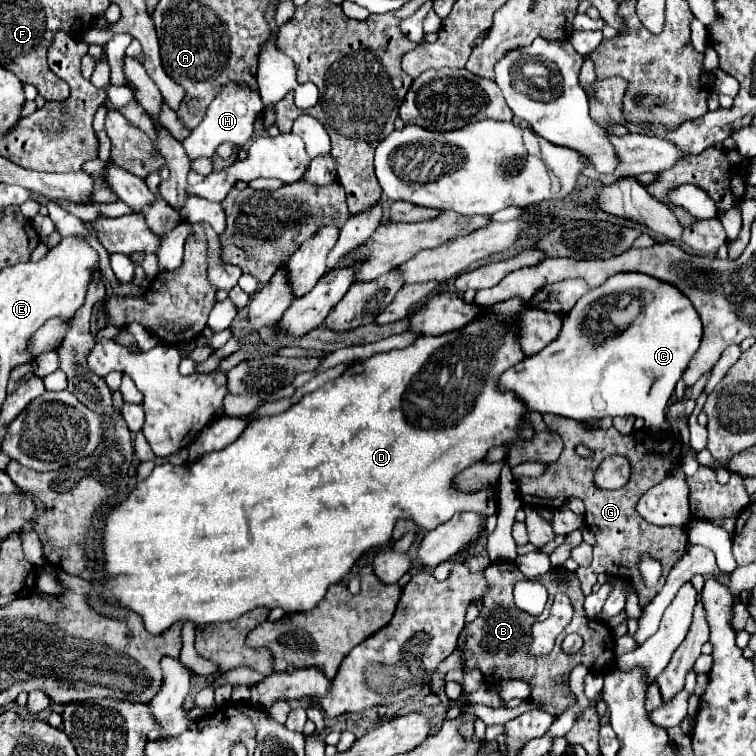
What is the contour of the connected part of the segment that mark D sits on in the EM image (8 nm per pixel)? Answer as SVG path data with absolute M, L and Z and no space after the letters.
M583 278L579 280L559 280L559 284L551 284L547 288L539 288L535 292L535 298L531 302L525 300L505 300L503 304L495 304L491 308L483 308L481 316L471 320L471 324L465 324L465 328L459 328L455 332L447 332L441 336L417 336L413 344L401 350L391 352L379 352L371 356L365 362L351 364L339 378L325 382L319 390L313 394L305 394L297 404L293 404L289 410L277 416L263 416L259 420L253 420L243 434L229 444L227 448L219 452L211 452L191 464L173 466L173 464L161 464L155 466L147 480L139 482L137 488L129 494L125 502L121 502L111 514L107 516L103 544L105 544L105 572L109 574L107 586L103 590L103 596L111 602L117 602L121 608L129 608L143 616L145 628L151 634L165 632L173 622L181 620L193 620L195 624L215 624L215 622L231 622L243 616L245 612L253 608L283 608L289 612L305 612L323 600L327 594L327 588L331 584L339 584L347 578L351 568L357 564L357 560L369 552L389 546L395 522L399 520L411 520L419 528L433 530L445 520L449 520L455 512L475 512L483 522L497 512L497 496L489 492L459 492L453 488L455 476L469 468L471 464L477 464L485 460L487 452L493 446L511 444L523 436L523 440L531 440L531 428L527 428L527 408L515 400L515 392L503 392L499 390L499 376L507 370L519 364L519 360L525 360L527 354L523 352L519 344L519 316L525 310L537 308L535 300L541 300L545 304L555 304L555 314L565 316L571 312L571 308L577 304L577 300L587 294L587 282Z

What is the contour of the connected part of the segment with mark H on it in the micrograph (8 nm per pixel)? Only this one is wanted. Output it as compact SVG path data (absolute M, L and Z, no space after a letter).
M227 84L227 88L223 88L223 92L209 104L207 114L203 118L203 122L181 142L189 160L197 160L197 158L211 158L217 150L219 144L223 142L231 142L239 148L237 158L245 158L245 144L251 140L253 136L253 128L255 128L255 120L261 116L261 98L257 92L253 92L251 88L247 88L245 84Z

